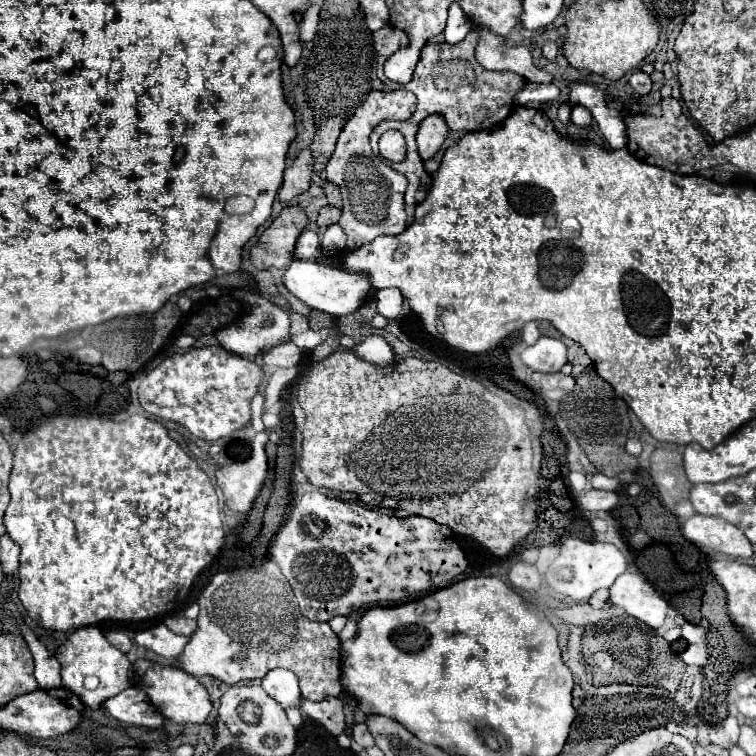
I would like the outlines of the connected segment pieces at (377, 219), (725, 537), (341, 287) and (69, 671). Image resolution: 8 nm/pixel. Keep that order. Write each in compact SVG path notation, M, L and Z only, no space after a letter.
M371 90L365 102L361 102L355 114L343 126L335 152L327 164L327 180L335 182L343 196L343 210L339 226L347 234L347 248L359 248L383 234L401 234L407 226L403 194L407 180L383 164L379 156L371 152L369 134L383 120L407 120L417 106L417 98L407 90Z
M693 514L689 520L685 520L683 534L695 544L723 552L733 558L753 556L753 546L745 538L745 534L737 526L729 524L727 520L719 520L717 516Z
M293 260L291 266L287 268L287 274L283 278L285 288L299 298L303 304L307 304L313 310L321 310L327 312L331 316L345 316L345 314L353 314L355 310L361 308L361 304L365 302L365 296L369 294L371 286L367 282L367 278L363 274L351 274L351 272L341 272L335 268L325 268L317 262L309 262L309 260Z
M79 628L75 630L55 652L59 664L61 664L61 688L73 692L75 696L79 696L79 700L85 706L91 706L93 710L101 706L103 700L119 694L125 688L131 686L129 680L129 670L133 668L133 664L129 662L129 658L119 652L117 648L113 648L103 632L99 628Z

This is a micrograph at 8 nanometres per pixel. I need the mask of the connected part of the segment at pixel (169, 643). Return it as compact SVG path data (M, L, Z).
M157 624L157 626L149 628L149 630L137 632L135 642L141 648L147 648L147 650L163 656L163 658L173 660L173 658L179 658L183 654L183 648L187 646L189 638L171 632L165 624Z

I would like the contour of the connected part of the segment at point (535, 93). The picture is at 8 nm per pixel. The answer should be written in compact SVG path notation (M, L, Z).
M529 84L515 96L515 105L526 105L528 102L550 102L560 100L560 89L554 85Z

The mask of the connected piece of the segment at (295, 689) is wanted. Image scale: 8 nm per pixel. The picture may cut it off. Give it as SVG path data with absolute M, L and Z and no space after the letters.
M275 668L275 670L267 672L261 686L283 708L301 704L301 690L299 690L299 684L297 684L297 676L293 672L289 672L289 670Z

